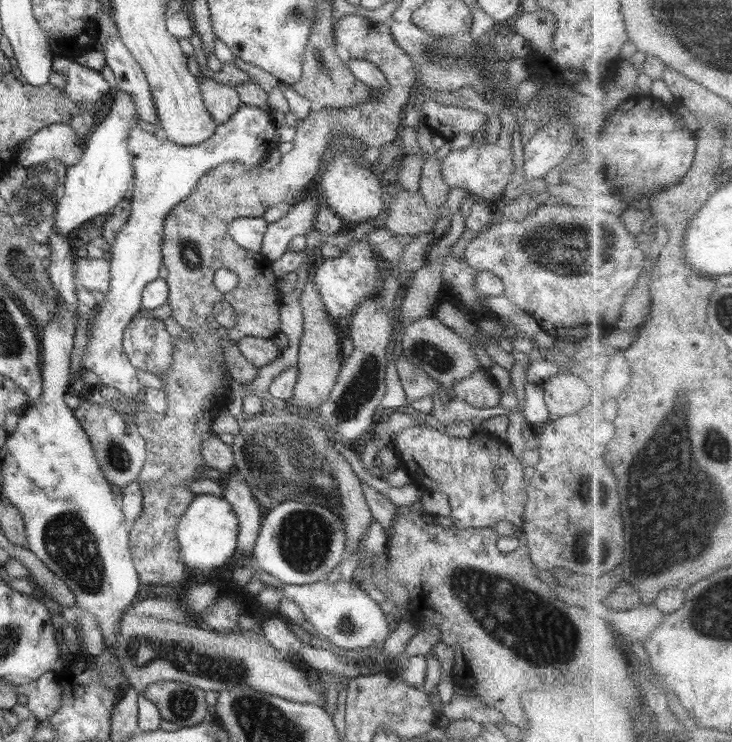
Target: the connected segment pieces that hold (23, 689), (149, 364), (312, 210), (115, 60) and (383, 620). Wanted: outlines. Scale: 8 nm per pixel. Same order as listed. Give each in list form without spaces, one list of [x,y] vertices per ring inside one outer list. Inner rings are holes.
[[[52,671],[26,684],[16,685],[16,694],[26,696],[31,715],[40,721],[48,720],[50,715],[60,709],[62,703],[62,686],[56,682],[55,673]]]
[[[140,314],[123,333],[123,353],[134,367],[160,376],[174,361],[174,338],[166,331],[164,322]]]
[[[304,192],[299,204],[289,208],[288,214],[276,222],[268,223],[262,239],[261,254],[270,262],[278,260],[288,249],[294,236],[308,234],[320,202],[314,201],[310,192]]]
[[[120,36],[109,37],[106,44],[99,46],[103,49],[106,65],[115,75],[117,88],[122,92],[128,92],[132,96],[132,102],[138,110],[138,116],[145,123],[150,123],[158,129],[158,134],[162,135],[158,115],[154,109],[154,99],[150,93],[150,85],[142,68],[137,60],[132,56],[130,50]]]
[[[325,578],[312,584],[284,585],[282,592],[300,606],[305,618],[316,628],[325,642],[331,642],[344,650],[361,650],[382,644],[390,636],[387,614],[352,580],[328,582]]]

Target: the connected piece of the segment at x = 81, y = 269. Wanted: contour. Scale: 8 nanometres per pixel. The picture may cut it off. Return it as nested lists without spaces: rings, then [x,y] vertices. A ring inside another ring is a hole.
[[[89,256],[78,257],[75,267],[78,267],[75,278],[77,277],[88,291],[98,291],[104,294],[109,292],[111,263],[108,257],[102,259]]]

